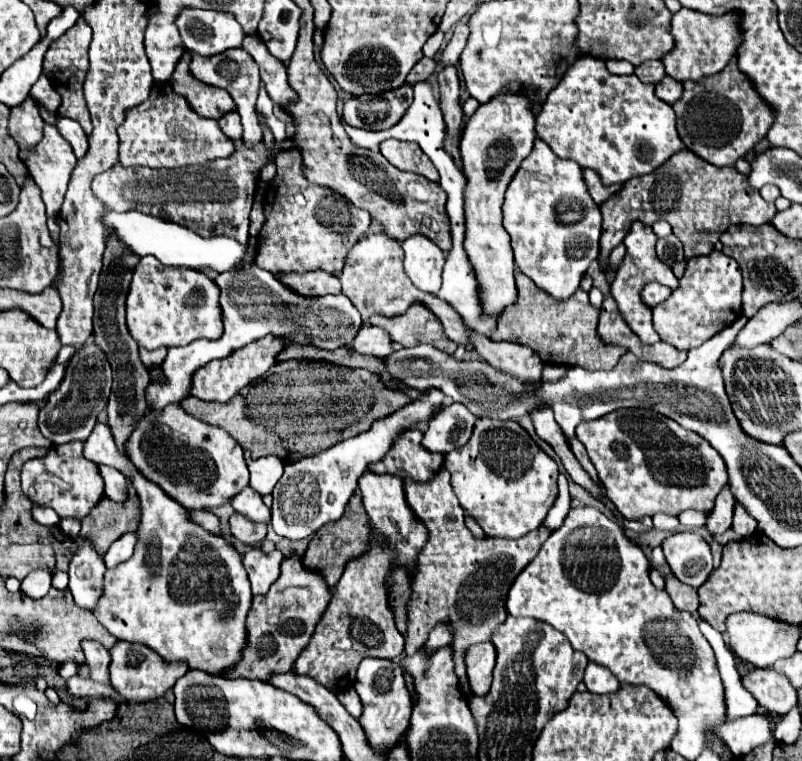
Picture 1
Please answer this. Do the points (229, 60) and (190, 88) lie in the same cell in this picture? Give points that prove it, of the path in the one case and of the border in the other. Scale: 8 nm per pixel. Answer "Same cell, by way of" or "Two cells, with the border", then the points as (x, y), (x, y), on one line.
Two cells, with the border (191, 54), (190, 71), (192, 75), (198, 81), (226, 89), (232, 96), (234, 103), (236, 103), (237, 110)

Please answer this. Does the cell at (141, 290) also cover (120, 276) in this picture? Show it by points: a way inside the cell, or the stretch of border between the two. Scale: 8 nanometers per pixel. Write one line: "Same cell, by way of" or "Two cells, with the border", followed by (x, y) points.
Two cells, with the border (140, 258), (140, 262), (134, 267), (131, 286), (129, 286), (125, 302), (127, 328), (131, 336), (140, 344)

